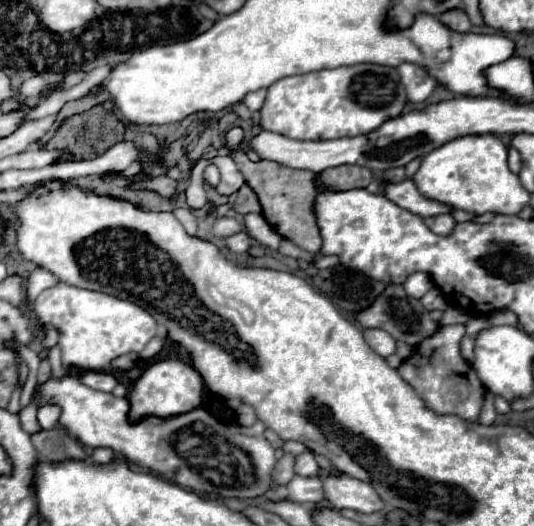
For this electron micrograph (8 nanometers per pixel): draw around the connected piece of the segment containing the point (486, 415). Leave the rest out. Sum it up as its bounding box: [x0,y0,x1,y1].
[479,392,497,426]

